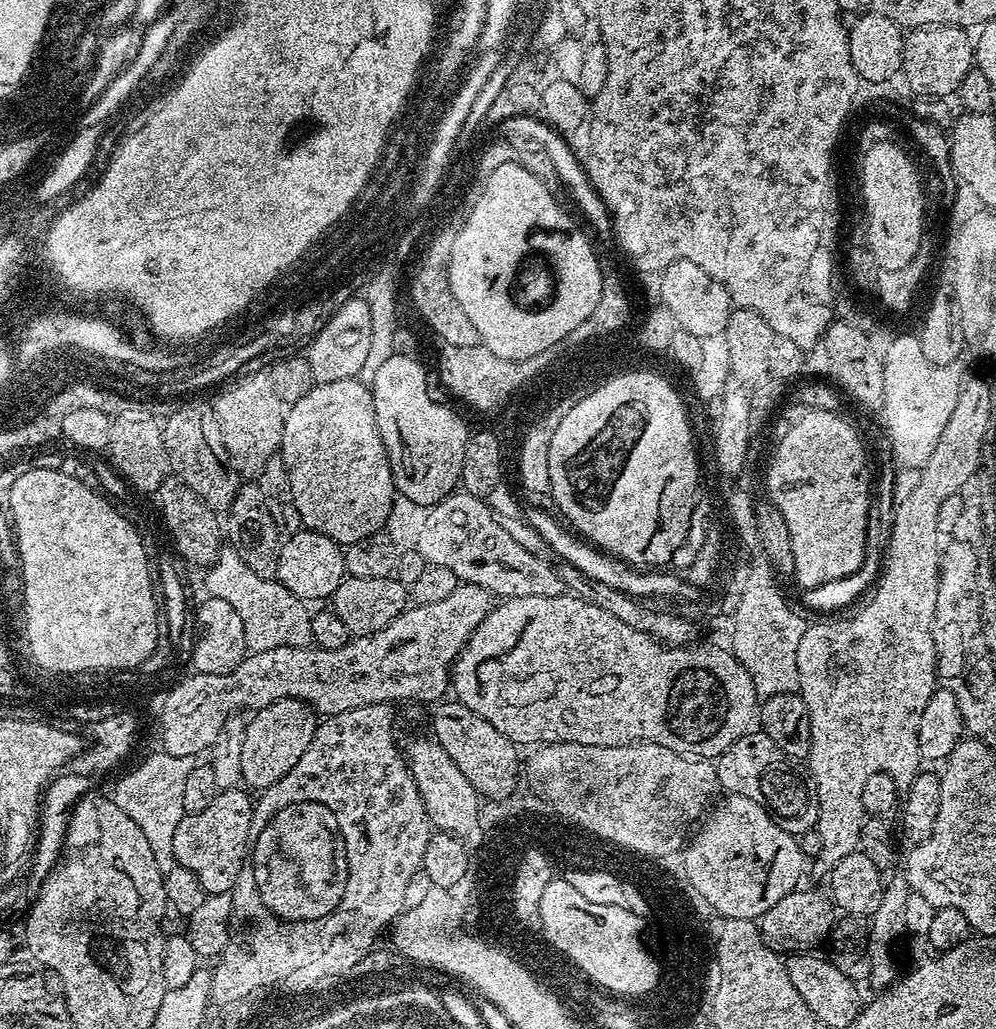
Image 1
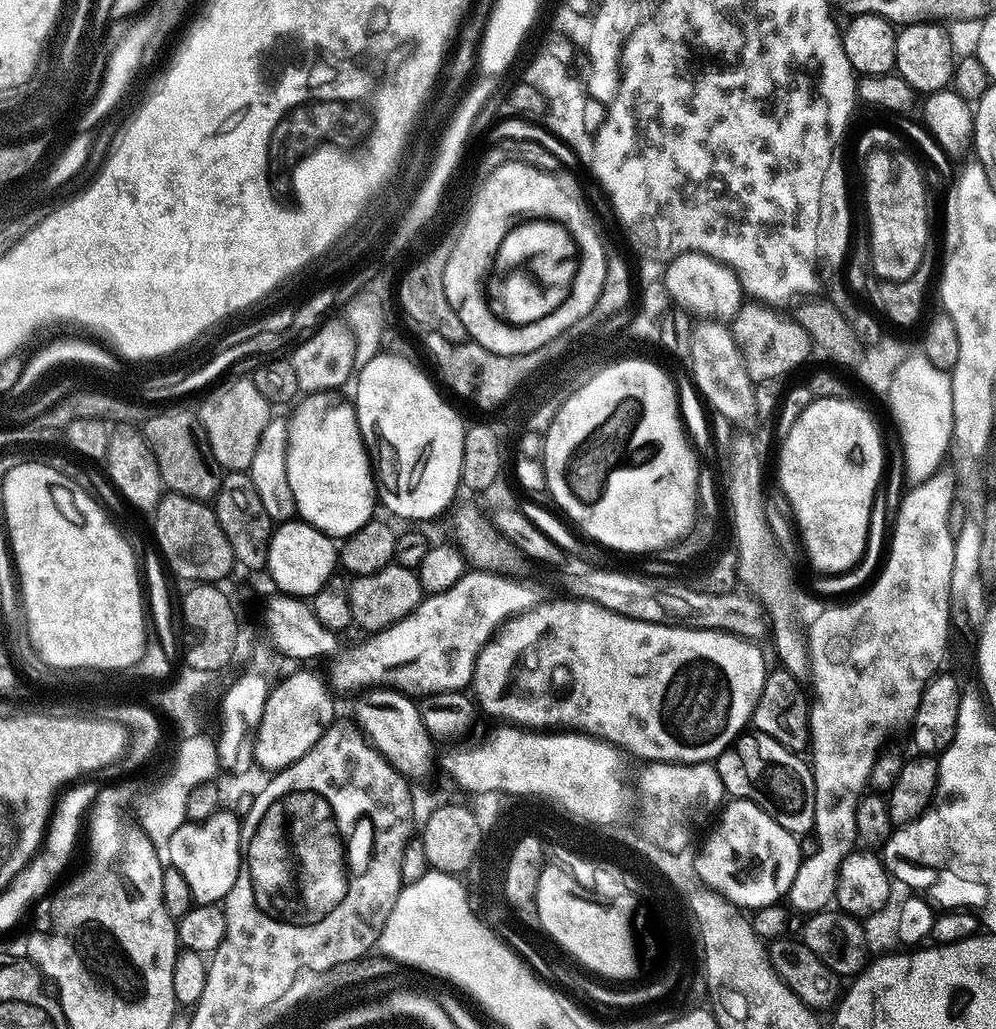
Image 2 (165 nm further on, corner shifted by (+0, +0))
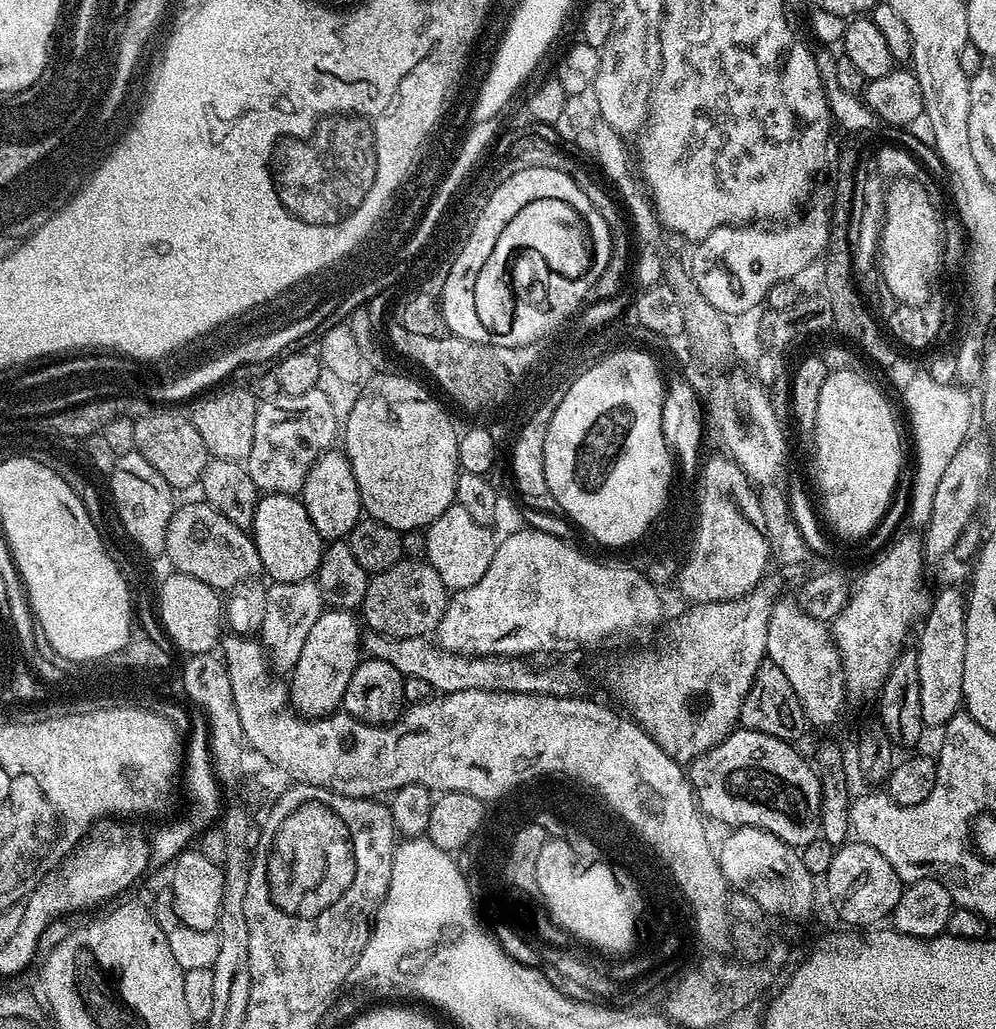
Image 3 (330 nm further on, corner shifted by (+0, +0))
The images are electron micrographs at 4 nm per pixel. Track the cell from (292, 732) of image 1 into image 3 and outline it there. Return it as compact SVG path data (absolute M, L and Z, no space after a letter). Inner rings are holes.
M324 610L318 622L310 626L306 642L302 642L302 654L298 654L298 662L290 672L290 704L301 717L323 718L333 715L343 705L350 674L354 674L362 659L362 628L352 616L355 615L348 610Z

